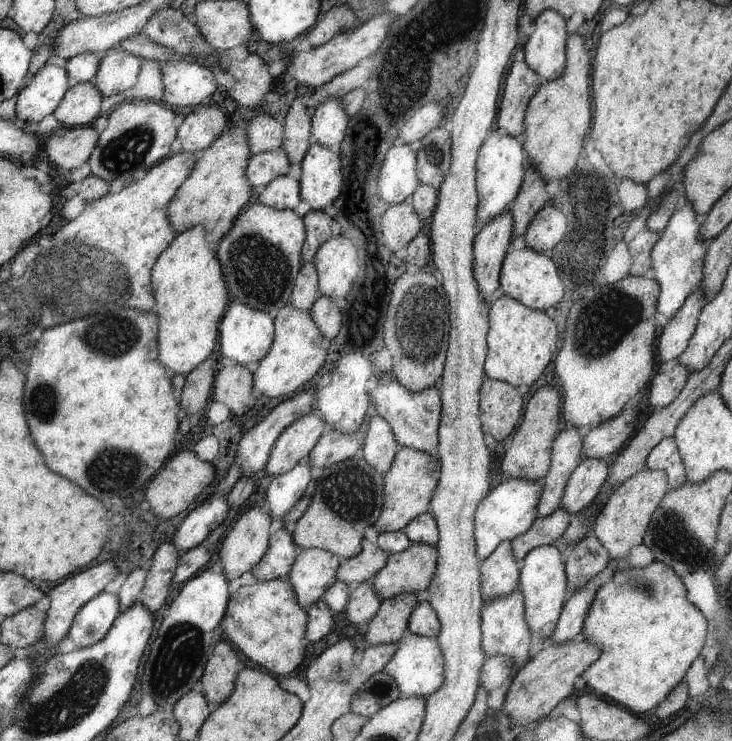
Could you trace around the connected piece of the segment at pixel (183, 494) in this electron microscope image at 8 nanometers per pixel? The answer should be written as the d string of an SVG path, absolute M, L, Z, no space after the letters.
M187 447L171 456L165 467L154 475L154 480L147 484L145 500L148 500L151 511L156 516L164 520L174 518L176 514L184 512L196 500L198 494L202 494L202 490L214 480L214 474L216 472L214 472L212 462L202 462L196 453Z

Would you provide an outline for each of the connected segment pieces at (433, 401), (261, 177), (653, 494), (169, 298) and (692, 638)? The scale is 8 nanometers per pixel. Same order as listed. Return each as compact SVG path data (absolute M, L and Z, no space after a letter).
M392 371L380 372L373 387L375 414L389 421L400 447L418 449L436 457L441 419L441 390L437 386L429 386L419 391L408 390Z
M279 148L272 152L252 154L249 160L248 177L253 185L253 192L259 195L275 178L286 175L290 170L291 160L285 150Z
M646 466L613 492L604 508L595 516L592 528L592 534L606 547L611 559L621 560L629 554L633 546L643 544L644 534L652 522L654 511L660 506L668 491L670 490L667 474L650 470Z
M203 226L189 228L188 231L178 233L176 238L170 243L170 246L165 250L164 254L158 258L156 264L152 270L153 292L156 294L157 307L155 312L160 317L160 327L158 331L158 352L160 361L166 368L171 370L171 374L184 374L188 375L190 371L193 371L196 367L206 361L206 358L210 356L210 352L214 350L216 346L216 340L219 340L218 326L221 326L221 320L226 314L226 308L228 308L228 302L230 302L230 295L228 294L228 281L225 279L225 271L222 268L221 261L218 260L215 247L208 240L208 233Z
M656 560L639 569L619 569L613 574L610 582L602 584L596 590L596 598L589 614L586 615L581 632L586 641L602 648L601 658L582 675L588 688L596 692L596 695L613 700L638 714L646 714L658 706L656 714L660 718L666 718L684 708L689 697L688 685L684 678L703 651L708 628L706 618L686 594L688 589L674 569Z

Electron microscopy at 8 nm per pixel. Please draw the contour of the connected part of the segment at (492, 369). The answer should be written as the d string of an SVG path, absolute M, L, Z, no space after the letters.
M503 295L489 306L488 347L486 376L515 387L520 384L530 387L540 378L546 366L555 360L560 348L558 328L556 322L550 320L544 311L531 309Z

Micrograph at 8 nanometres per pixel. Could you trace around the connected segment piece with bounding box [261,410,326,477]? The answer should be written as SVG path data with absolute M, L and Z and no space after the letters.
M314 411L308 413L306 416L300 417L296 422L293 422L286 430L283 430L274 443L273 450L270 451L268 462L261 476L268 474L268 476L278 476L287 473L291 468L294 468L302 459L309 456L309 452L317 446L318 440L324 434L324 418Z

